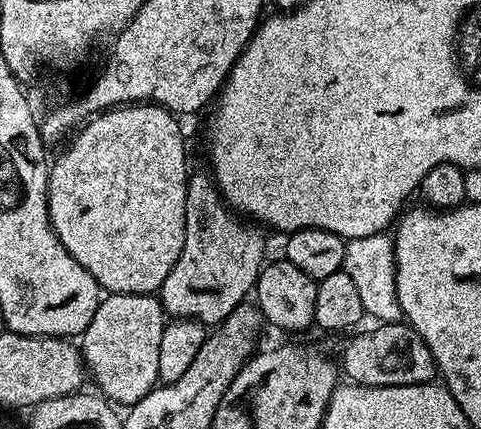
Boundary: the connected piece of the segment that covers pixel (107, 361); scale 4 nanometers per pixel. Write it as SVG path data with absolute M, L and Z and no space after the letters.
M116 292L99 299L96 314L80 337L82 363L89 379L94 379L93 387L118 406L140 402L159 383L160 338L167 323L161 299L149 292Z

